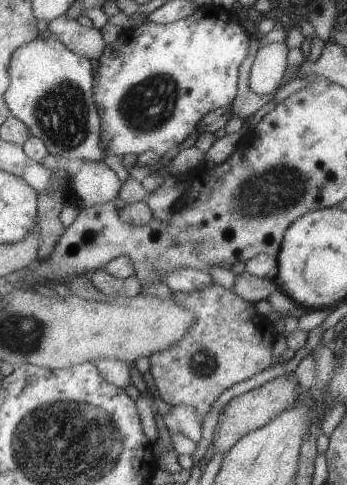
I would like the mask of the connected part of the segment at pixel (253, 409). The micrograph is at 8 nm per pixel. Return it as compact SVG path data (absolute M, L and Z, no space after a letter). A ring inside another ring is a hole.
M289 373L281 375L257 389L247 391L231 399L226 406L217 437L213 442L214 452L216 454L226 453L243 436L250 435L251 432L258 431L260 428L271 424L271 422L275 422L275 418L279 418L283 412L287 412L289 408L295 408L295 402L299 400L299 394L303 393L304 390L297 381L295 374Z

